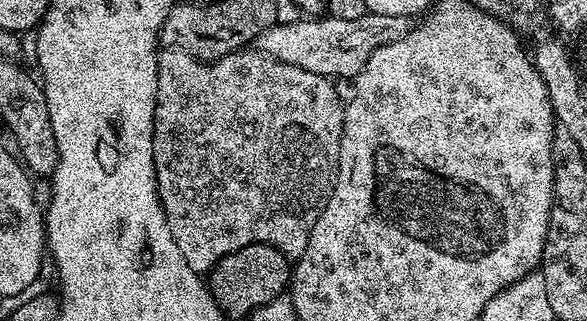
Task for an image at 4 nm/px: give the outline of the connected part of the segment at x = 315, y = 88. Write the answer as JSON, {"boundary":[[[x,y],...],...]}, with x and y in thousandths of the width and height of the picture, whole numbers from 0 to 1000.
{"boundary":[[[303,150],[279,153],[269,171],[264,368],[261,371],[261,502],[267,601],[274,607],[274,639],[284,667],[284,704],[291,704],[291,732],[298,738],[298,754],[305,763],[312,804],[319,804],[319,829],[325,829],[325,841],[356,854],[383,794],[438,757],[451,757],[472,773],[494,813],[511,810],[516,779],[523,779],[530,717],[543,667],[557,642],[567,601],[567,573],[574,561],[588,324],[584,299],[581,312],[571,265],[574,262],[559,237],[545,237],[504,206],[492,206],[489,193],[475,193],[443,156],[411,156],[399,171],[383,174],[378,187],[361,193],[336,187]]]}

